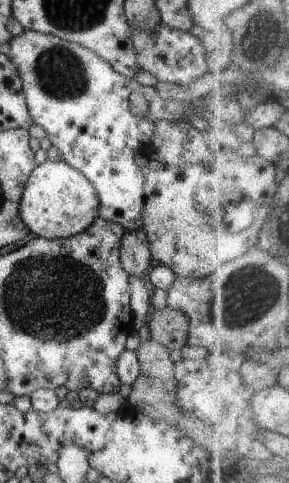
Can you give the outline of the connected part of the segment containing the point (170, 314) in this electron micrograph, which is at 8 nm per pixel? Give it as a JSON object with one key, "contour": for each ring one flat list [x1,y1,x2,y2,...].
{"contour":[[164,307,150,317,150,333,152,339,162,343,168,350,180,349,188,351,189,318,176,309]]}

